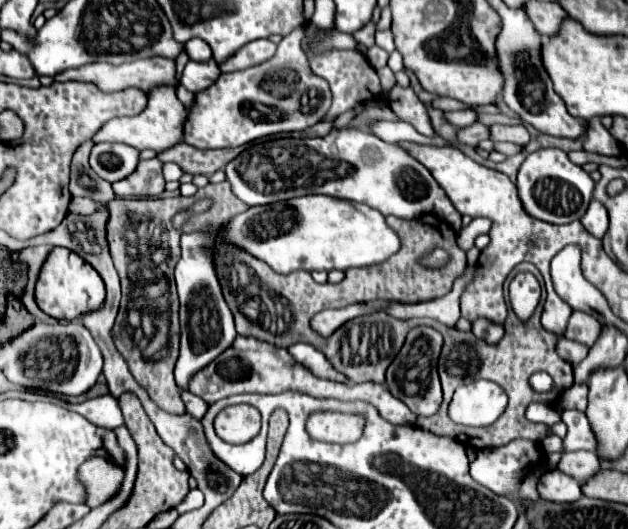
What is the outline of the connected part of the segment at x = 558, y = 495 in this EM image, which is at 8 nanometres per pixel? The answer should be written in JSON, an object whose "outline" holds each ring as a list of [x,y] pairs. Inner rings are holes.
{"outline":[[[550,469],[540,477],[538,493],[540,493],[540,497],[544,497],[548,501],[558,501],[558,503],[570,503],[582,495],[580,483],[574,477],[562,473],[558,469]]]}

